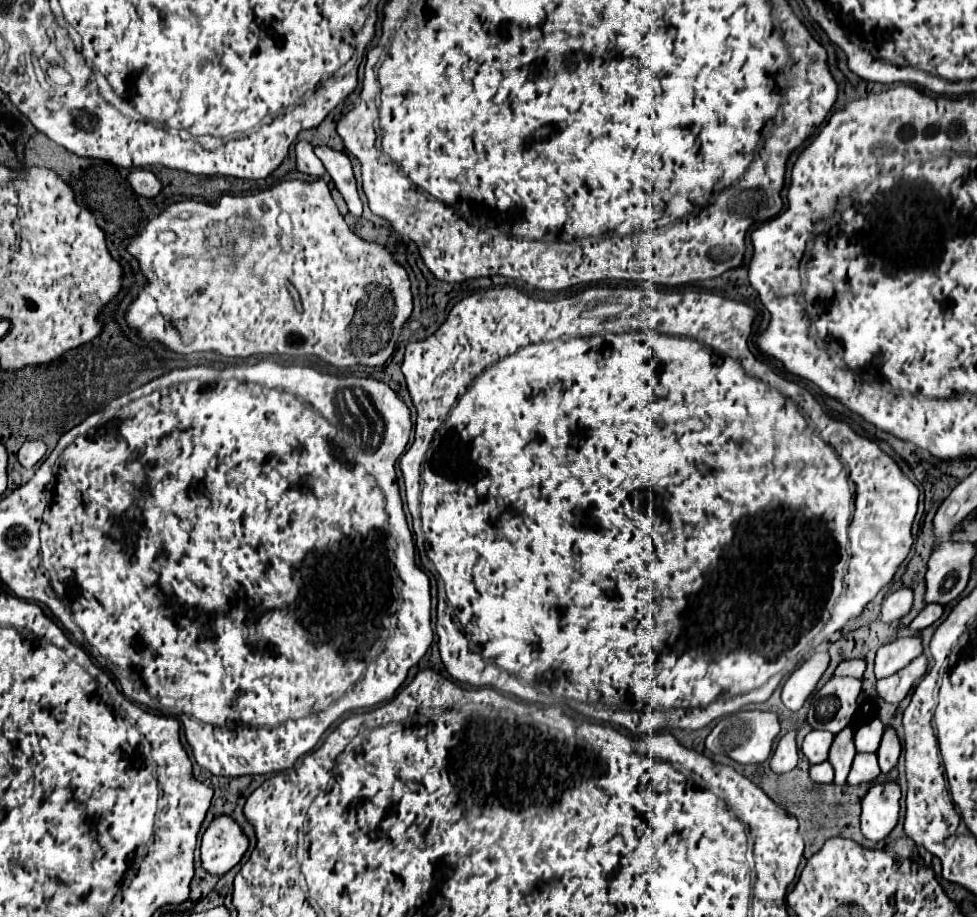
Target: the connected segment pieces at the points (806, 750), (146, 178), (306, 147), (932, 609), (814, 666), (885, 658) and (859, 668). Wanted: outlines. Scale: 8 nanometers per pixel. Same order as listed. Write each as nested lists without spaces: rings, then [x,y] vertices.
[[[810,731],[802,741],[802,753],[810,763],[824,763],[828,759],[828,751],[834,735],[826,731]]]
[[[136,169],[136,171],[132,171],[130,177],[128,177],[128,181],[130,181],[132,189],[134,189],[138,195],[148,197],[148,199],[156,197],[156,195],[162,191],[162,183],[160,183],[160,181],[154,177],[154,173],[148,171],[148,169]]]
[[[298,141],[296,145],[296,167],[300,173],[306,173],[310,177],[322,177],[326,173],[322,161],[314,155],[308,141]]]
[[[926,605],[916,617],[914,617],[914,621],[908,625],[908,629],[910,631],[922,631],[922,629],[926,629],[928,625],[932,625],[934,621],[938,621],[940,619],[940,615],[942,615],[942,607],[938,607],[938,605]]]
[[[814,653],[786,679],[782,687],[782,703],[790,711],[798,711],[804,705],[804,701],[816,689],[816,683],[820,681],[822,673],[826,671],[828,661],[828,653]]]
[[[902,637],[888,645],[882,645],[876,653],[874,673],[876,679],[890,677],[910,665],[922,653],[922,641],[918,637]]]
[[[848,659],[848,661],[842,661],[842,663],[836,667],[834,675],[836,675],[836,677],[854,677],[854,679],[862,679],[864,669],[866,669],[864,659]]]

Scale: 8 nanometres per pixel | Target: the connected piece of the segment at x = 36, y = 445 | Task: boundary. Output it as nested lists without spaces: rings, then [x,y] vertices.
[[[26,441],[18,451],[18,461],[22,467],[30,469],[30,467],[36,467],[44,455],[46,455],[44,441]]]

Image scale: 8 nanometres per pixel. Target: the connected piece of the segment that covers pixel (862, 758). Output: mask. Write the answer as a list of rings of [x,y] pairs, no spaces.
[[[858,753],[854,757],[854,763],[852,763],[852,769],[850,769],[850,775],[848,775],[848,785],[872,783],[878,775],[880,775],[880,767],[878,767],[876,753],[870,753],[870,755]]]

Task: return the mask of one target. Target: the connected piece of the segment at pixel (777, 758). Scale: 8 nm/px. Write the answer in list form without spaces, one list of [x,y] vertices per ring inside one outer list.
[[[790,731],[786,733],[778,745],[776,745],[776,751],[770,759],[770,769],[778,775],[782,773],[788,773],[792,771],[794,767],[798,765],[798,745],[796,745],[796,733]]]

